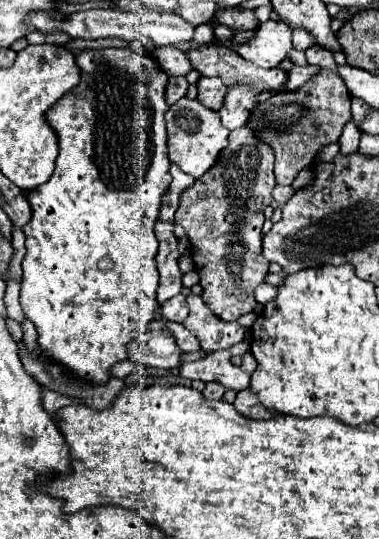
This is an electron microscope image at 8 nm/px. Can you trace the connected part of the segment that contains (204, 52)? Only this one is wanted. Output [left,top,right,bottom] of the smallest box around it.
[189,45,287,93]

